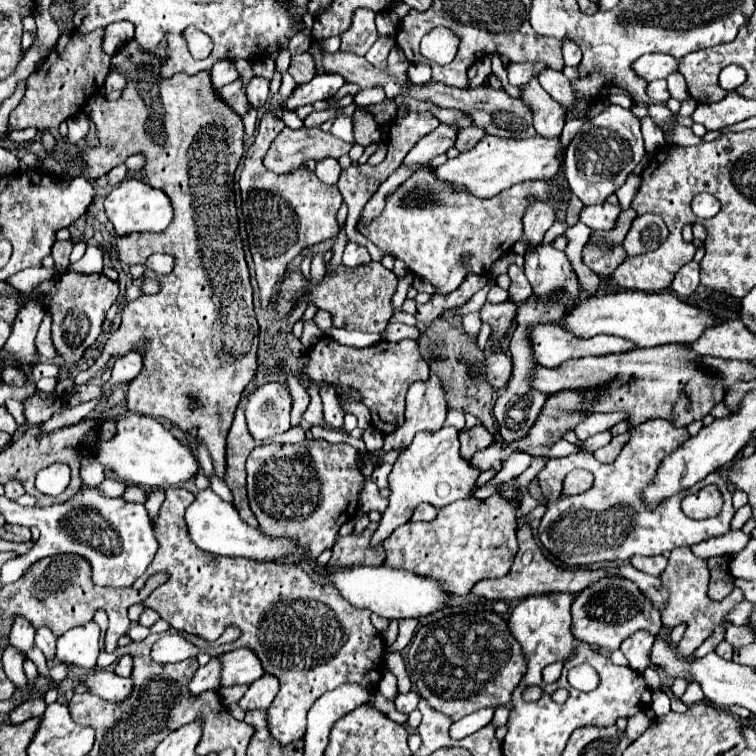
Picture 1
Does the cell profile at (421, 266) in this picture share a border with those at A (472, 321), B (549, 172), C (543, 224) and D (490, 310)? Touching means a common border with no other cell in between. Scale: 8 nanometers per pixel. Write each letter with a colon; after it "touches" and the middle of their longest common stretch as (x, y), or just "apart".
A: apart
B: touches (503, 189)
C: touches (526, 211)
D: apart

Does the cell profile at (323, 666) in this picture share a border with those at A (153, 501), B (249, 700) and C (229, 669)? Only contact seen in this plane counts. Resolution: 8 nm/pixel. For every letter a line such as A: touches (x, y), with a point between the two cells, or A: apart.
A: touches (161, 503)
B: touches (278, 689)
C: touches (252, 651)

